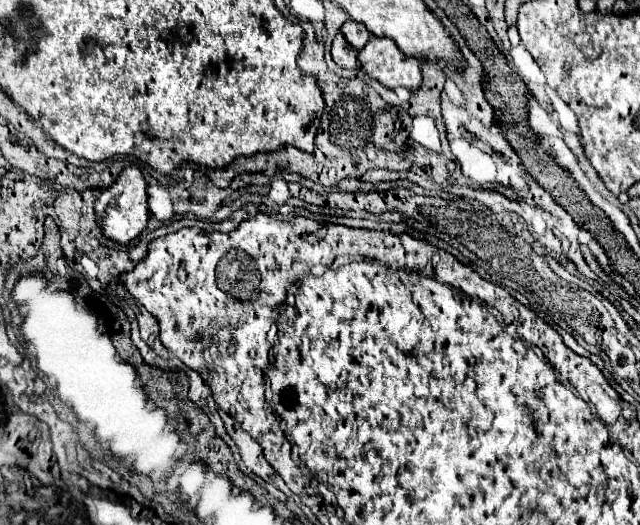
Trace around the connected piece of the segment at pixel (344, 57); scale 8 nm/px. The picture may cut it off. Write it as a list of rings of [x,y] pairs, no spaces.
[[[338,33],[332,41],[332,59],[336,65],[344,67],[344,69],[358,69],[358,51],[354,47],[350,47],[350,43],[344,39],[342,33]]]

